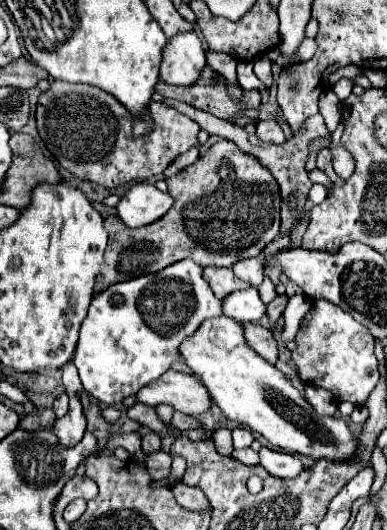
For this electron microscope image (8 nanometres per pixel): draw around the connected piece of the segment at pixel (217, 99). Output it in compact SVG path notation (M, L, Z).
M209 65L203 67L201 77L187 87L179 85L169 85L165 81L157 81L155 91L161 93L163 97L171 97L177 101L185 101L197 109L203 109L219 119L235 119L237 113L241 111L255 111L261 105L261 95L259 91L243 91L241 99L233 99L229 95L227 81L215 73Z

